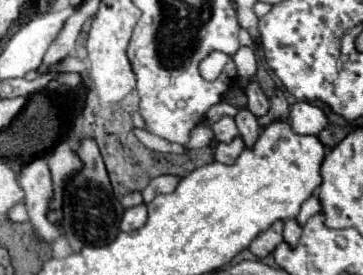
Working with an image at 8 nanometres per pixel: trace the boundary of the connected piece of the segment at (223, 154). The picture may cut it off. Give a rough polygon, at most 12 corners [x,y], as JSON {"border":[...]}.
{"border":[[242,138],[216,146],[214,160],[234,164],[242,150]]}

